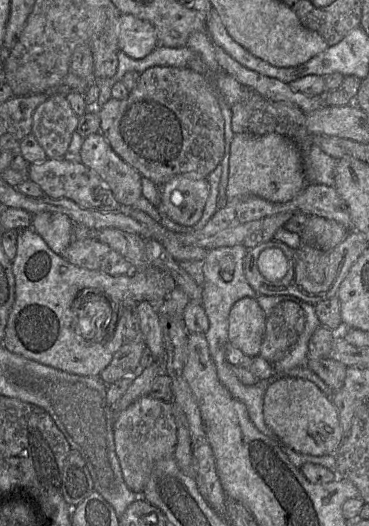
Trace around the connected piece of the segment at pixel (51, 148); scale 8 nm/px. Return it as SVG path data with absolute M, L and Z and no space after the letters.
M53 94L35 109L32 133L49 159L59 159L65 156L78 123L66 95Z

